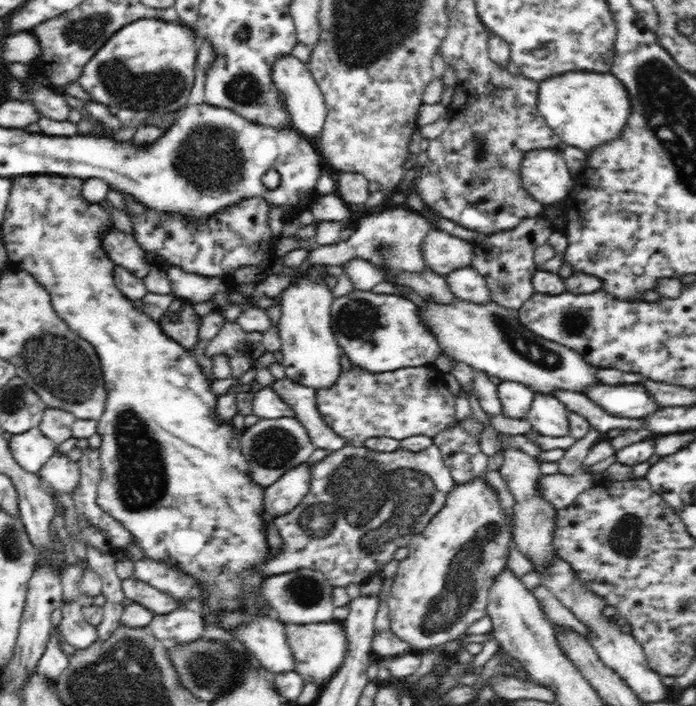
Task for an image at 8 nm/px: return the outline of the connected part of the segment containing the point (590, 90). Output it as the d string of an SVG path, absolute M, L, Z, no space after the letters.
M610 71L606 74L590 74L590 72L562 73L560 78L547 78L539 81L538 95L538 111L540 116L545 119L548 127L552 128L553 133L556 133L562 142L566 142L570 146L576 146L587 154L596 150L596 148L602 148L608 142L618 140L622 136L623 130L626 129L624 124L628 124L628 120L631 118L631 97L628 94L627 87Z

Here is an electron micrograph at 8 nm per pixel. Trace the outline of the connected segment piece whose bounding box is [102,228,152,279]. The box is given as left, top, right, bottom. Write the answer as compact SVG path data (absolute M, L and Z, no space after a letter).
M117 228L106 230L102 236L102 247L114 265L126 268L138 278L146 278L152 268L147 261L144 249L136 242L133 235L128 235Z

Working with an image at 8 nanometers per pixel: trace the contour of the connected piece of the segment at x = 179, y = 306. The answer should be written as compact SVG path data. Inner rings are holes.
M174 298L159 322L163 331L187 350L196 348L201 322L192 305L188 300Z

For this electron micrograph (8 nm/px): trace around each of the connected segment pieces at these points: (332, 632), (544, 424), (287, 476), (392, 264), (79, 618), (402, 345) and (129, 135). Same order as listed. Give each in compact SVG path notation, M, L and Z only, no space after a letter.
M334 620L301 625L288 623L285 625L285 633L294 659L293 671L297 672L305 683L313 682L321 690L344 664L348 643L343 625L338 625Z
M536 392L526 418L533 430L548 437L564 437L568 430L569 410L564 403L551 394Z
M307 462L284 472L265 492L265 508L273 518L288 514L308 495L311 486L311 468Z
M390 208L374 214L360 215L352 235L340 244L332 246L319 246L311 250L309 260L314 263L323 263L325 266L344 267L352 261L372 262L377 270L383 274L384 281L396 282L400 274L424 274L431 272L421 244L424 237L436 229L435 223L430 224L430 219L418 216L406 208Z
M77 601L62 604L60 608L63 614L59 626L62 640L71 644L75 650L88 648L92 643L98 642L96 627L85 619L82 608Z
M354 289L344 296L335 298L331 306L331 329L333 330L335 339L337 340L338 346L341 348L341 352L345 359L355 363L356 366L366 367L368 371L382 373L390 372L391 370L398 370L399 368L432 365L434 360L436 360L436 357L443 353L443 350L440 348L438 338L436 338L434 335L434 331L432 331L430 327L428 327L426 323L422 321L418 306L412 303L412 301L409 299L405 299L400 295L376 294L372 293L372 291Z
M146 17L126 24L98 48L81 71L79 83L92 101L104 104L118 117L122 128L113 134L113 139L131 141L147 118L175 115L188 104L199 40L189 23Z

